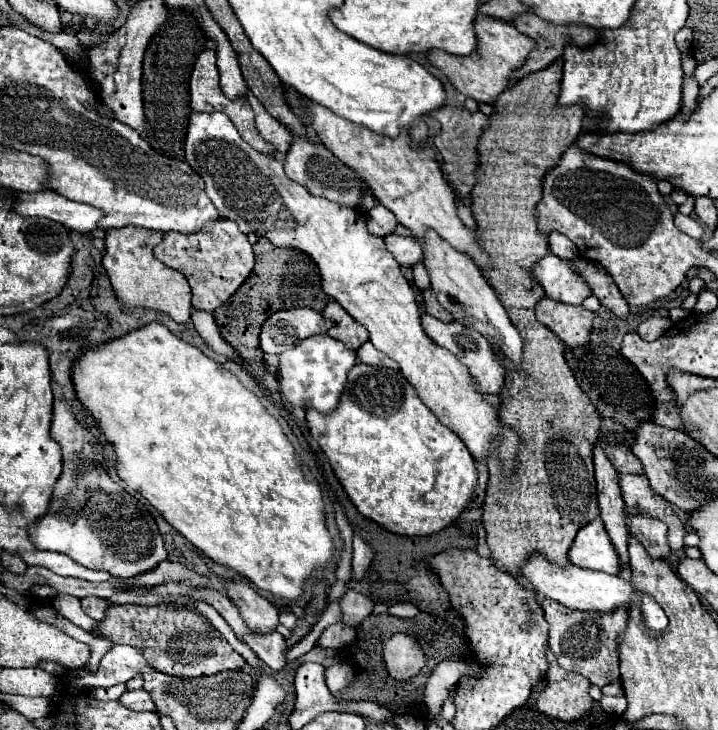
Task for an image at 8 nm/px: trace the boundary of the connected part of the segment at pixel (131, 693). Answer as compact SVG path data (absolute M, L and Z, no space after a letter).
M127 690L119 702L125 706L125 708L131 708L135 712L155 712L155 704L151 700L151 696L145 692L145 690Z

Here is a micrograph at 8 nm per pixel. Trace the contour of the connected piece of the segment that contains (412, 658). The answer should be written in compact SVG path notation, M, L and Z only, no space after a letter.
M395 634L383 642L383 660L393 678L409 680L421 672L427 656L415 638L409 634Z

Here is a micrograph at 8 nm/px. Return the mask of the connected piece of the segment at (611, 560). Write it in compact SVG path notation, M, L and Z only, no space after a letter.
M601 518L591 520L577 532L567 554L569 554L569 562L577 566L599 570L605 574L621 572L617 552L605 532L605 526L601 524Z

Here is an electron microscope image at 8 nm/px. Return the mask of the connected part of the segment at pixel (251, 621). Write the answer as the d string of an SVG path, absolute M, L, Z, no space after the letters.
M225 580L225 590L227 590L229 600L237 606L241 618L245 620L245 624L251 630L271 632L277 628L277 624L279 624L277 608L269 600L259 596L251 586L247 586L243 582Z

